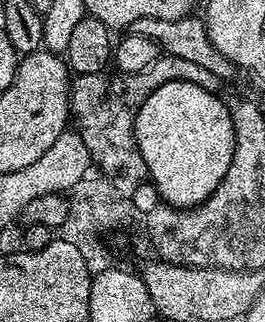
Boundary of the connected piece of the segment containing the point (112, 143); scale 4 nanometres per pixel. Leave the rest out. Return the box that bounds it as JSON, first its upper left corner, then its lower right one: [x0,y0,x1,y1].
[68,53,209,196]

